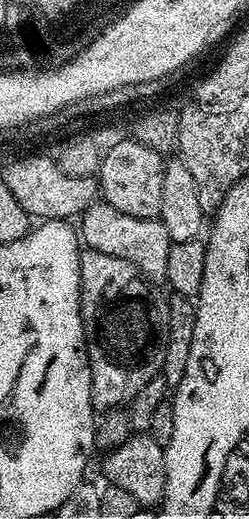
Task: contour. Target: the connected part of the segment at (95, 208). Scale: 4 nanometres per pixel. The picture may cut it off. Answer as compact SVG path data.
M97 200L91 202L91 204L84 209L84 213L79 215L78 223L79 222L78 234L87 249L106 252L106 256L118 256L118 260L130 260L130 264L134 264L134 268L138 268L140 273L153 284L159 284L159 282L163 283L165 281L166 259L170 256L172 241L164 225L160 223L159 217L138 218L136 216L126 216L122 212L118 212L118 208L114 208L114 204Z

